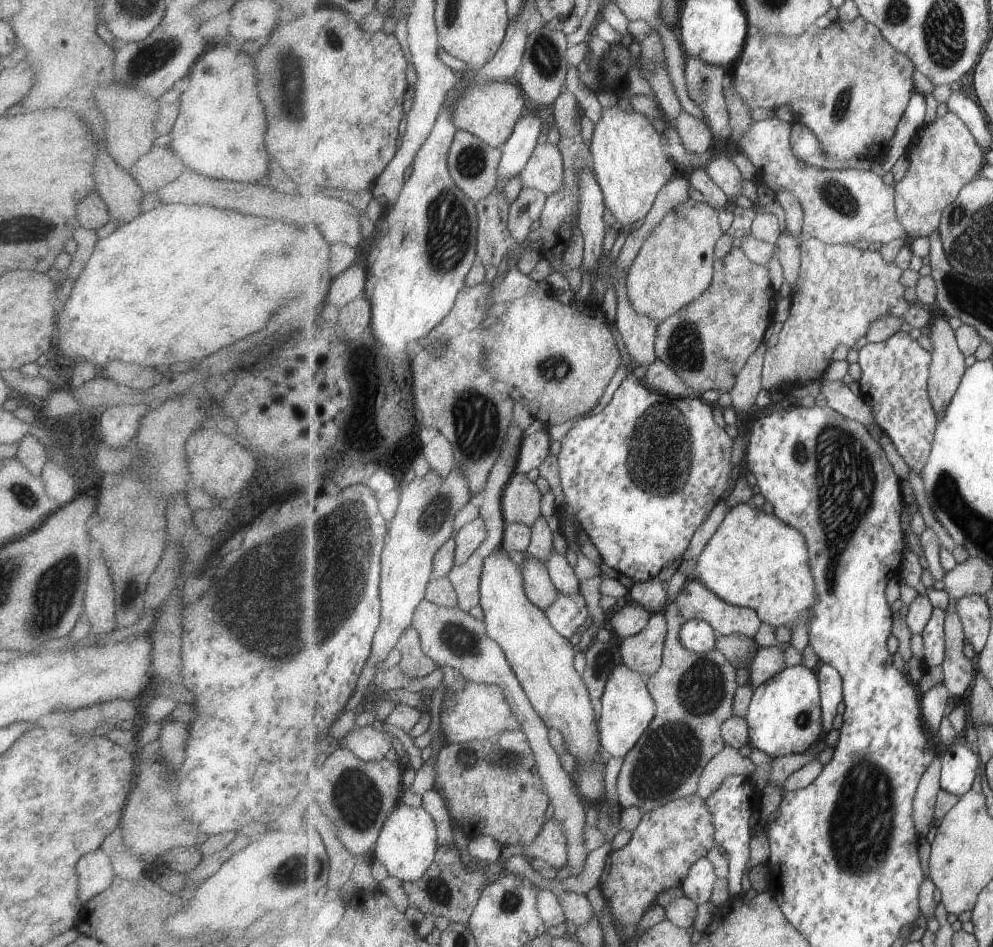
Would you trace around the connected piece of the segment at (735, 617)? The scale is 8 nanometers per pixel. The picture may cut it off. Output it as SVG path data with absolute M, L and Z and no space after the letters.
M697 578L689 579L683 590L678 594L675 602L678 604L681 614L687 620L699 618L707 621L717 633L723 634L723 636L728 634L745 634L748 637L753 637L757 634L759 626L761 626L762 620L756 610L728 603Z

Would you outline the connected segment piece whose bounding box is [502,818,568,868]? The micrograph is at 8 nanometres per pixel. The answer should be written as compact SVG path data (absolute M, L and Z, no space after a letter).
M550 818L545 824L540 836L532 845L504 846L502 856L511 858L515 854L533 856L551 863L553 867L568 864L568 838L561 822Z

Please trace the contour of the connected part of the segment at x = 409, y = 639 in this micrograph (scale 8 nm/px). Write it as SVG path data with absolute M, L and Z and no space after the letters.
M413 626L409 627L397 643L402 652L399 668L411 679L422 679L435 672L437 663L424 651L420 632Z

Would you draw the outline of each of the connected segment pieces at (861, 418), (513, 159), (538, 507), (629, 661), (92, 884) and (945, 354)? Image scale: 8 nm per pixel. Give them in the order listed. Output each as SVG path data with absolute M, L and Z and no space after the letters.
M823 380L820 392L824 394L827 404L833 408L833 410L843 413L847 418L856 420L864 425L876 424L880 428L879 424L877 424L873 407L864 402L864 398L861 394L857 396L857 394L855 394L847 384L842 383L841 380L835 382Z
M533 106L532 110L521 117L516 124L513 136L503 145L503 156L498 168L499 180L506 182L521 174L526 164L530 161L531 155L537 148L537 138L541 136L543 122L535 114L538 109Z
M517 473L505 489L502 505L507 523L525 523L532 527L542 515L544 486L540 481Z
M663 611L653 613L648 625L639 634L626 638L620 651L622 662L639 671L645 678L661 668L668 636L668 622Z
M100 848L80 856L75 868L81 902L104 891L115 876L109 857Z
M945 317L934 318L929 328L933 358L928 389L938 422L945 416L968 369L966 354L959 346L956 330L951 328Z

